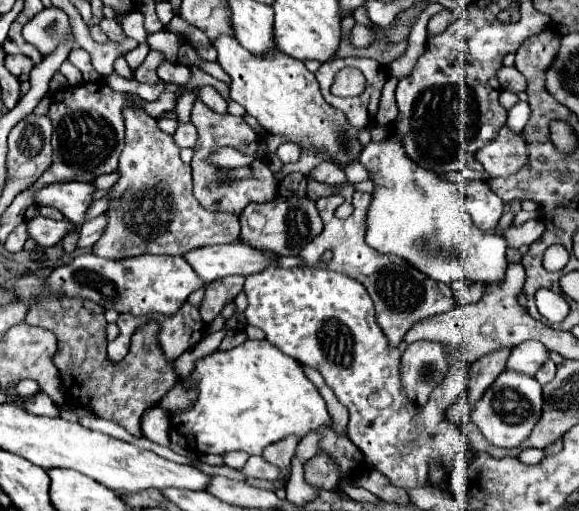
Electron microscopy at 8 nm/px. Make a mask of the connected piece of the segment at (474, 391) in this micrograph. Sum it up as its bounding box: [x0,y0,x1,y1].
[467,348,511,408]

